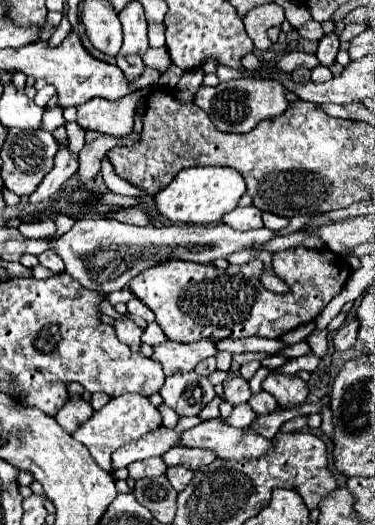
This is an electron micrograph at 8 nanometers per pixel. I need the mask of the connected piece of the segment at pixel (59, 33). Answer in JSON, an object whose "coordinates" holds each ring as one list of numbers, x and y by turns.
{"coordinates":[[64,16,64,18,62,18,62,22,60,22,60,26,54,30,54,34,52,34,52,38,50,38,48,42,50,42,52,46,58,46,58,44,60,44,60,42,70,34,70,32,72,32,72,26,70,26,68,18]]}

